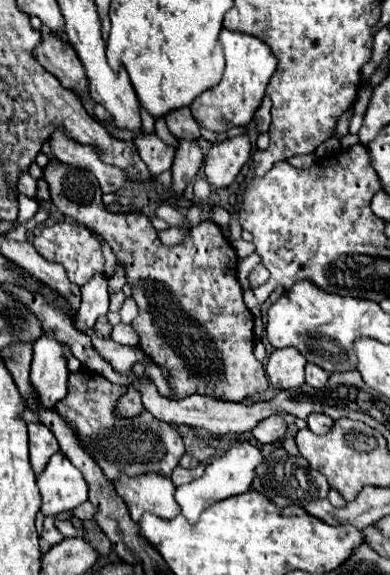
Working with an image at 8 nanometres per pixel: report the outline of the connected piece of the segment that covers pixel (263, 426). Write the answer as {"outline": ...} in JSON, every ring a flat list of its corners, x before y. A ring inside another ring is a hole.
{"outline":[[275,413,275,415,263,419,251,433,261,443,275,443,287,435,287,423,285,423,283,415]]}

